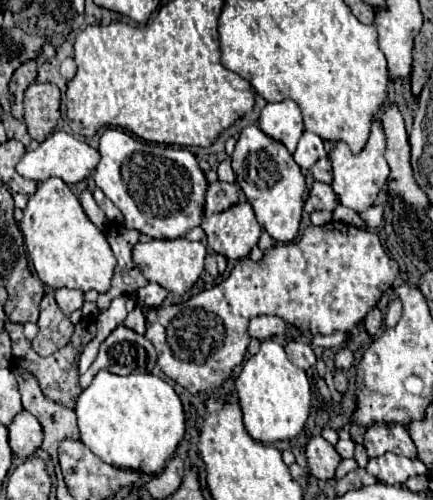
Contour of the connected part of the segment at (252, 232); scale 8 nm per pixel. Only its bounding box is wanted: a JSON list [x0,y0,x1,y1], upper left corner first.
[200,202,262,260]

